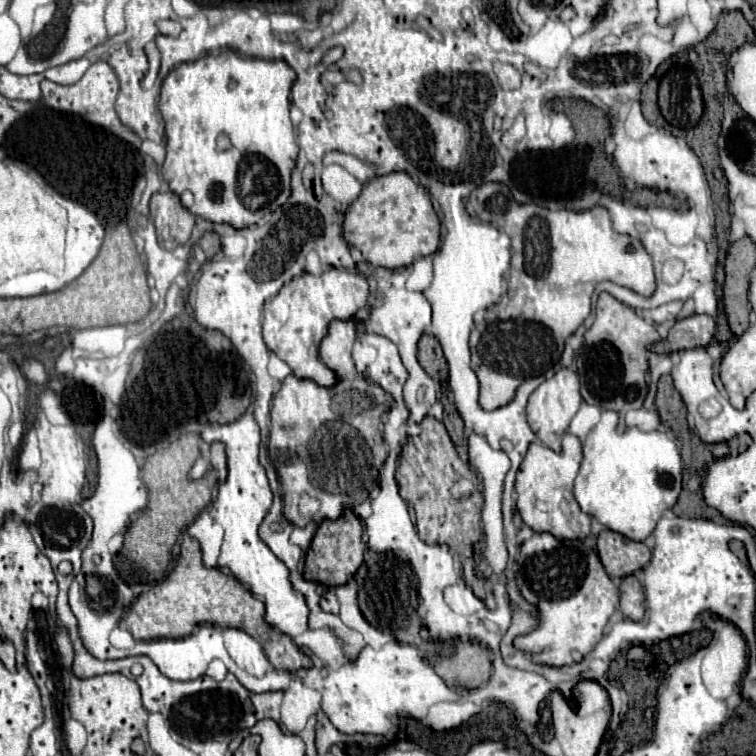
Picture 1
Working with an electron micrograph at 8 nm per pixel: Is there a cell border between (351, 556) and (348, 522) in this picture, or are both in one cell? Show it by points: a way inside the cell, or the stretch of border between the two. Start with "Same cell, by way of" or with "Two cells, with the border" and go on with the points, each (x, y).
Same cell, by way of (355, 538)

